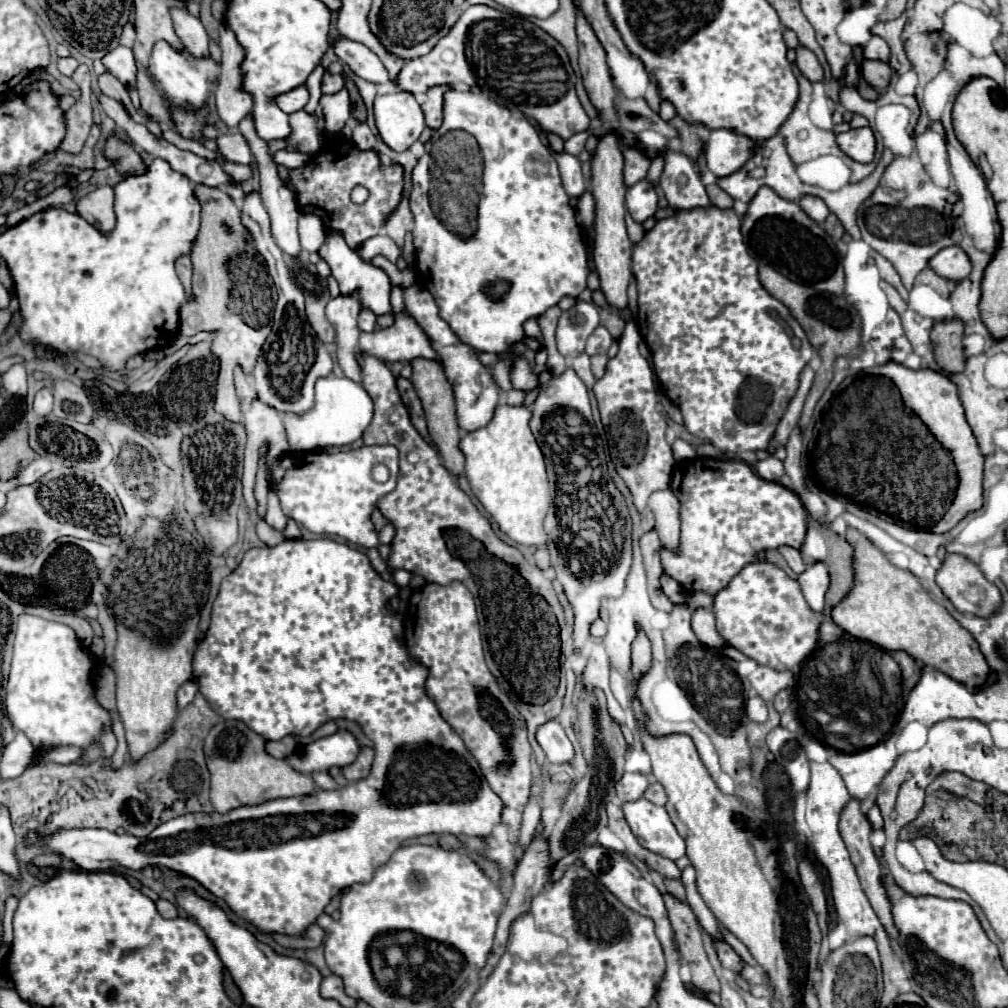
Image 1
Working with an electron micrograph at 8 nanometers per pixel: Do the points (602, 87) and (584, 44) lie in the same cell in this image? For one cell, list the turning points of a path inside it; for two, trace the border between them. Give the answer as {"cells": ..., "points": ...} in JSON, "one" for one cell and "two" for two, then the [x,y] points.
{"cells":"one","points":[[598,66]]}

